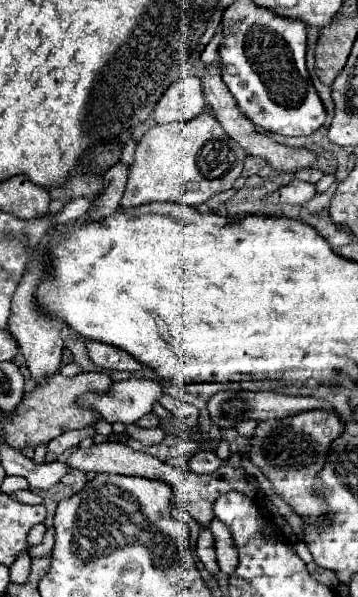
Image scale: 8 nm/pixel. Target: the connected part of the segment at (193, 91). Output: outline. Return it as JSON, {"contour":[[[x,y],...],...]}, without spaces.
{"contour":[[[186,70],[160,96],[154,108],[154,120],[158,124],[190,120],[198,116],[204,110],[204,106],[206,102],[202,98],[200,78],[192,70]]]}

